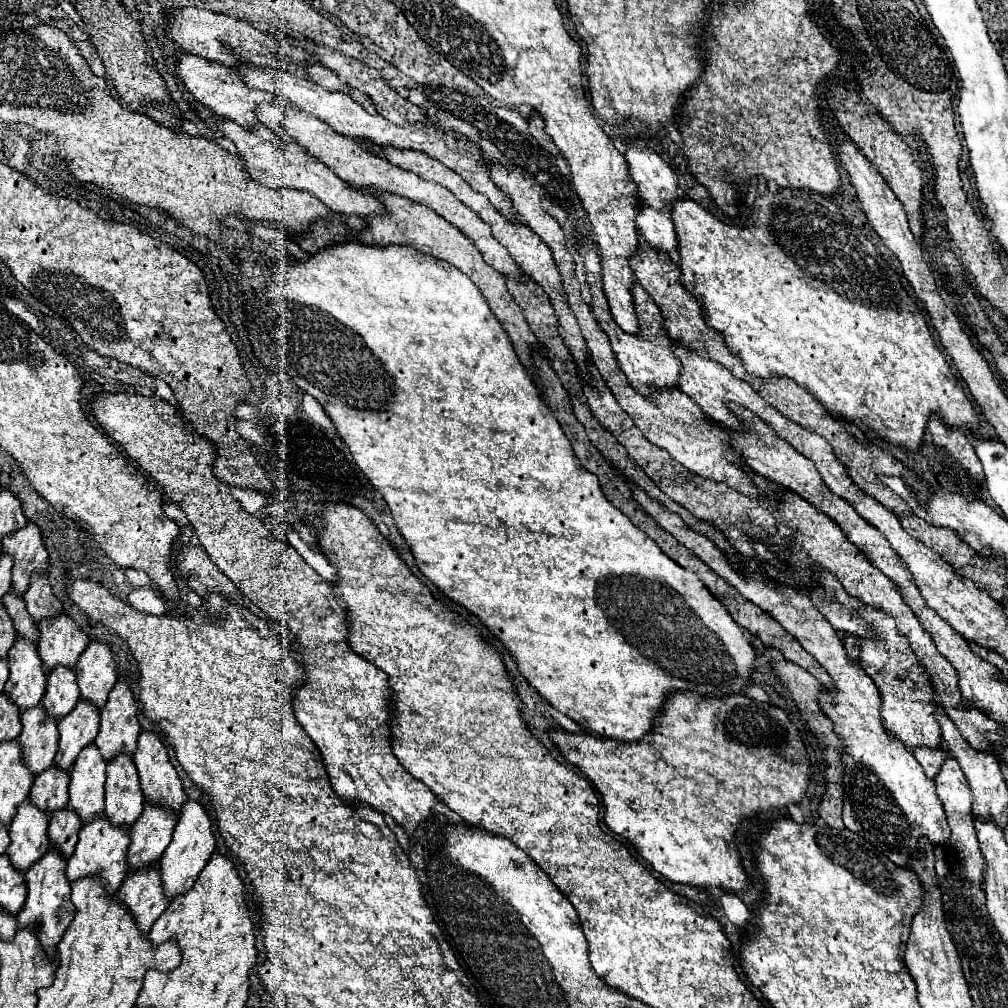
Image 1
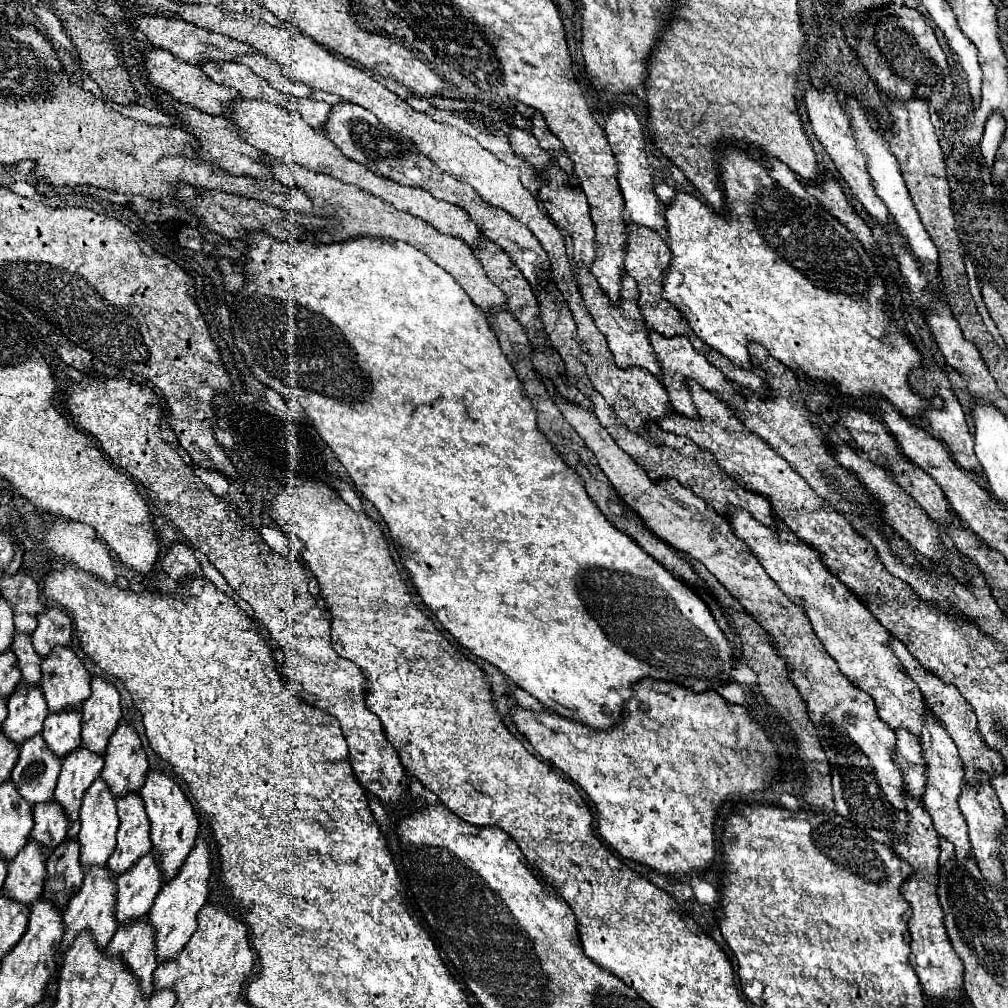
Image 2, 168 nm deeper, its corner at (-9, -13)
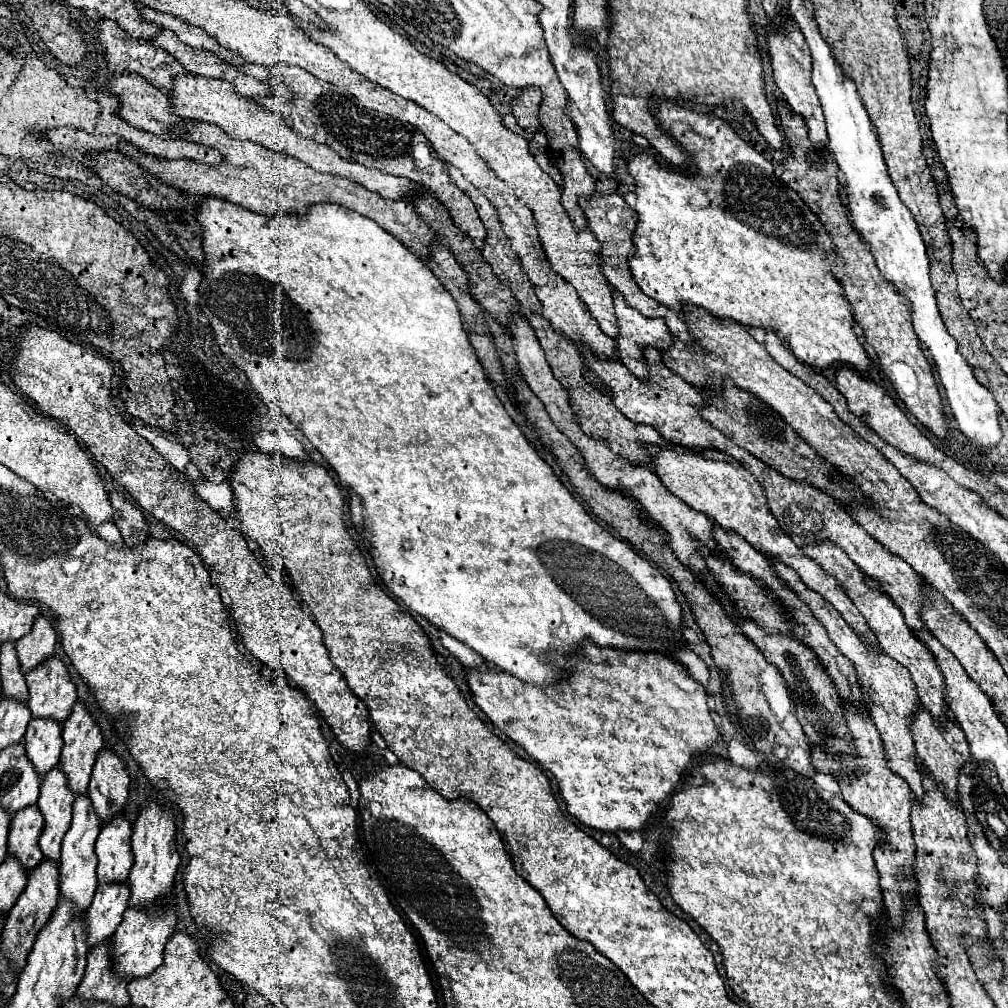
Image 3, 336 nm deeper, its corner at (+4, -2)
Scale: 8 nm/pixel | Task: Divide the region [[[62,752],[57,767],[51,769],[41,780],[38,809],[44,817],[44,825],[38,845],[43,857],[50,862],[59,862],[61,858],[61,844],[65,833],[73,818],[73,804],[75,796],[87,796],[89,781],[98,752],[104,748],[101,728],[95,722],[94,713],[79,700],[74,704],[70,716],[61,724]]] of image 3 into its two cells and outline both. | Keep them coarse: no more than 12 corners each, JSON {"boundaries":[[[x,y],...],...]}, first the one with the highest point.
{"boundaries":[[[77,700],[61,724],[57,765],[75,796],[87,796],[104,748],[94,713]],[[58,767],[41,780],[38,845],[59,862],[75,795]]]}

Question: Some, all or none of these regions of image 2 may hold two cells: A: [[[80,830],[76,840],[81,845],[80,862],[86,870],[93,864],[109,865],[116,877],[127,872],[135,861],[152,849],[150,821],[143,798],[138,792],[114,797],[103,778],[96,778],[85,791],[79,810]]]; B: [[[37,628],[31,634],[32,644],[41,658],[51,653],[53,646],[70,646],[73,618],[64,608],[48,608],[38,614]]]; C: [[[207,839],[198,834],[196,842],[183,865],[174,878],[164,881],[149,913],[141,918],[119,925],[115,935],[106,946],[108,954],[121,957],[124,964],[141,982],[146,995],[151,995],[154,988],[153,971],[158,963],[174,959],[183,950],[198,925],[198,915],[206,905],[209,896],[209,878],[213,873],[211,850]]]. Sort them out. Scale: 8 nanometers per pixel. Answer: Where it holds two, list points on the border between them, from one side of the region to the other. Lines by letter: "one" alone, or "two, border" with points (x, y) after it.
A: two, border (115, 797), (114, 802), (119, 822), (115, 835), (116, 843), (105, 862), (106, 864)
B: one
C: two, border (148, 915), (148, 921), (154, 927), (155, 957), (158, 962)

